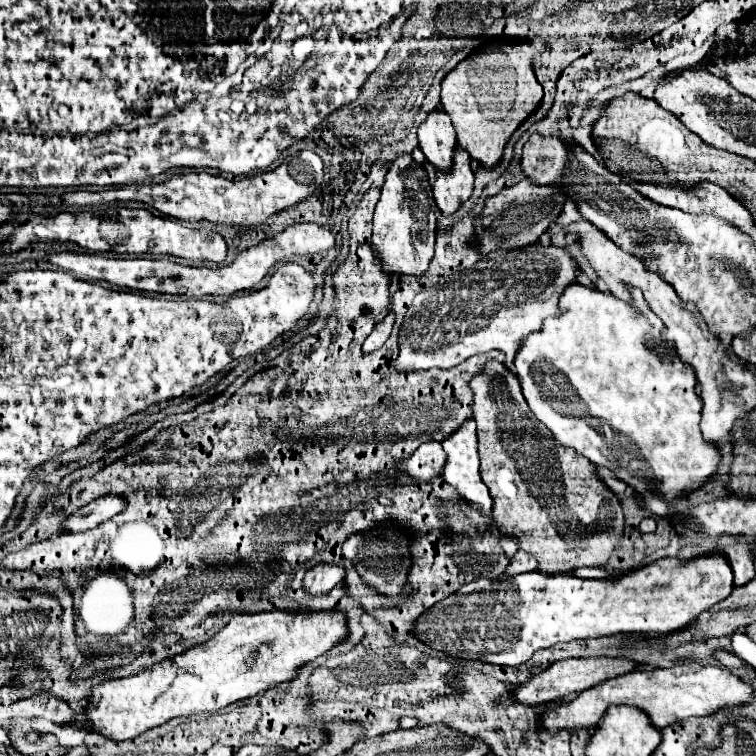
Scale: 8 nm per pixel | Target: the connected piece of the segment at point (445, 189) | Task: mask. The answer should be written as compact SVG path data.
M457 149L453 159L453 173L437 173L433 195L443 215L453 215L473 195L473 171L469 155Z

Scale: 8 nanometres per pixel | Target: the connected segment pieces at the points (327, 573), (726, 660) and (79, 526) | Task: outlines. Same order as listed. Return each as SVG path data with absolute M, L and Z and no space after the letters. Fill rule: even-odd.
M319 563L311 567L305 575L305 589L313 595L329 593L337 583L345 579L345 567L337 563Z
M723 649L715 653L715 659L717 659L723 667L745 667L745 663L743 663L737 655L727 653L727 651L723 651Z
M103 495L95 501L91 501L89 505L81 507L73 517L69 517L63 523L63 529L65 529L65 533L81 533L81 531L93 529L99 523L123 513L125 507L127 507L125 497L121 497L121 495Z

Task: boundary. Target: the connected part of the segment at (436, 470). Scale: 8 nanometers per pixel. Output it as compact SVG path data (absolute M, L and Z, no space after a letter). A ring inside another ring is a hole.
M427 441L423 443L409 459L399 461L399 469L409 473L411 477L429 481L437 475L441 475L441 469L445 465L445 451L441 449L441 443Z

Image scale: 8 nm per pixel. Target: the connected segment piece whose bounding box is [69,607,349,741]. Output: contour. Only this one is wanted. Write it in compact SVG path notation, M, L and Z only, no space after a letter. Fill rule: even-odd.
M267 609L263 613L239 613L235 615L219 633L215 633L209 641L201 645L193 645L191 649L177 653L173 657L163 659L161 663L139 671L131 677L123 679L109 679L101 681L91 689L89 703L85 707L83 717L75 717L69 721L75 729L87 729L95 731L107 739L113 741L127 741L135 739L137 735L159 727L167 723L173 717L185 717L195 713L211 713L217 709L223 709L235 701L249 699L255 695L265 693L267 689L277 687L279 683L293 681L297 677L297 671L323 655L325 651L337 647L347 639L347 615L341 609L329 609L329 611L309 611L309 613L293 613L283 609Z

